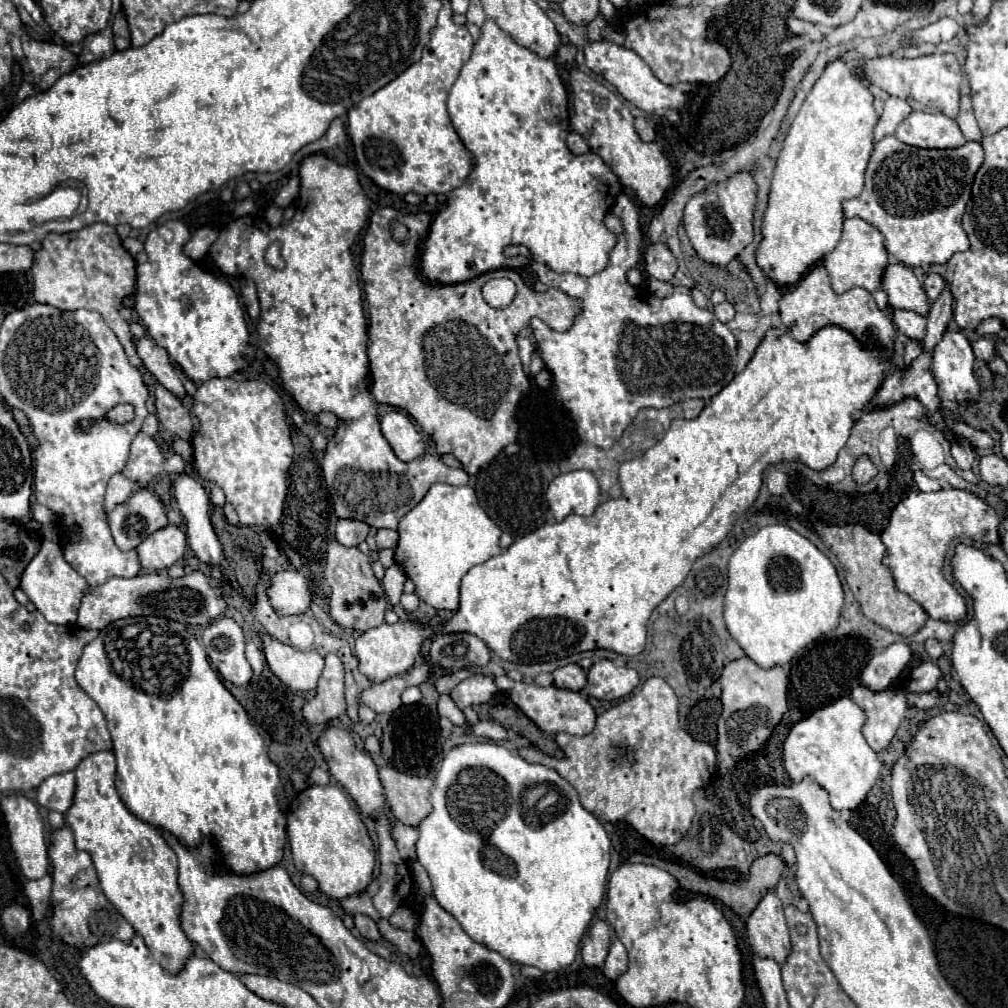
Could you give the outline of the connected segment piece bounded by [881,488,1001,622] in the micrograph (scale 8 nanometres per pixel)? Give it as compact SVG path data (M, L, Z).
M947 488L937 492L921 492L921 490L905 490L901 502L893 508L889 516L889 524L881 532L881 540L887 548L883 564L891 570L895 578L895 586L909 594L915 602L923 606L923 610L933 620L957 622L965 618L965 600L957 592L955 586L943 576L941 566L949 548L963 540L981 540L981 542L999 542L1001 538L1001 516L975 494Z

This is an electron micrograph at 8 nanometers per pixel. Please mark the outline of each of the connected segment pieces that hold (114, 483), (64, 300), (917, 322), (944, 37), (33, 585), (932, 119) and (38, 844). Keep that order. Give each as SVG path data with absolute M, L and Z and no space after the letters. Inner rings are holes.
M115 474L107 484L107 494L103 502L105 512L111 512L117 504L123 504L133 494L133 490L135 490L135 484L131 480L127 480L123 474Z
M97 222L77 232L51 232L49 236L45 236L41 248L35 252L31 276L35 280L33 296L37 302L55 306L59 310L85 308L99 312L107 320L111 330L117 334L121 346L125 348L125 354L129 356L129 362L137 370L147 374L131 340L129 324L119 316L115 308L125 296L129 296L135 290L135 258L123 248L115 226Z
M895 310L893 322L907 338L915 338L915 340L925 338L925 326L927 326L925 316L917 314L913 310Z
M941 18L939 22L915 32L917 42L929 42L929 44L939 44L955 38L959 32L959 24L953 18Z
M43 540L39 554L29 562L25 572L21 574L21 590L51 624L75 624L81 596L87 588L89 584L85 582L85 578L77 574L73 566L65 560L61 544L53 540Z
M911 112L897 126L895 136L917 148L959 148L965 144L957 122L941 112Z
M9 794L1 802L1 810L3 810L5 822L7 822L7 828L9 828L11 850L17 856L17 862L19 862L23 876L27 880L39 880L39 878L47 876L49 854L47 854L47 846L45 846L45 826L43 826L43 818L41 818L37 806L21 794Z

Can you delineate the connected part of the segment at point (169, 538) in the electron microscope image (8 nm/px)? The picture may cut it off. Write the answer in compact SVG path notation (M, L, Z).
M167 524L157 532L149 534L139 546L139 562L147 570L167 570L183 558L187 550L187 536L181 526Z

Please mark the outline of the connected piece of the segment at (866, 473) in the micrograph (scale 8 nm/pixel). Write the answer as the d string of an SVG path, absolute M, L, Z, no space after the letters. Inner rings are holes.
M861 456L861 458L857 460L855 468L853 468L853 478L855 478L855 482L859 482L859 484L865 484L865 482L869 482L869 480L871 480L875 474L877 474L877 468L875 468L875 464L873 464L869 458Z

